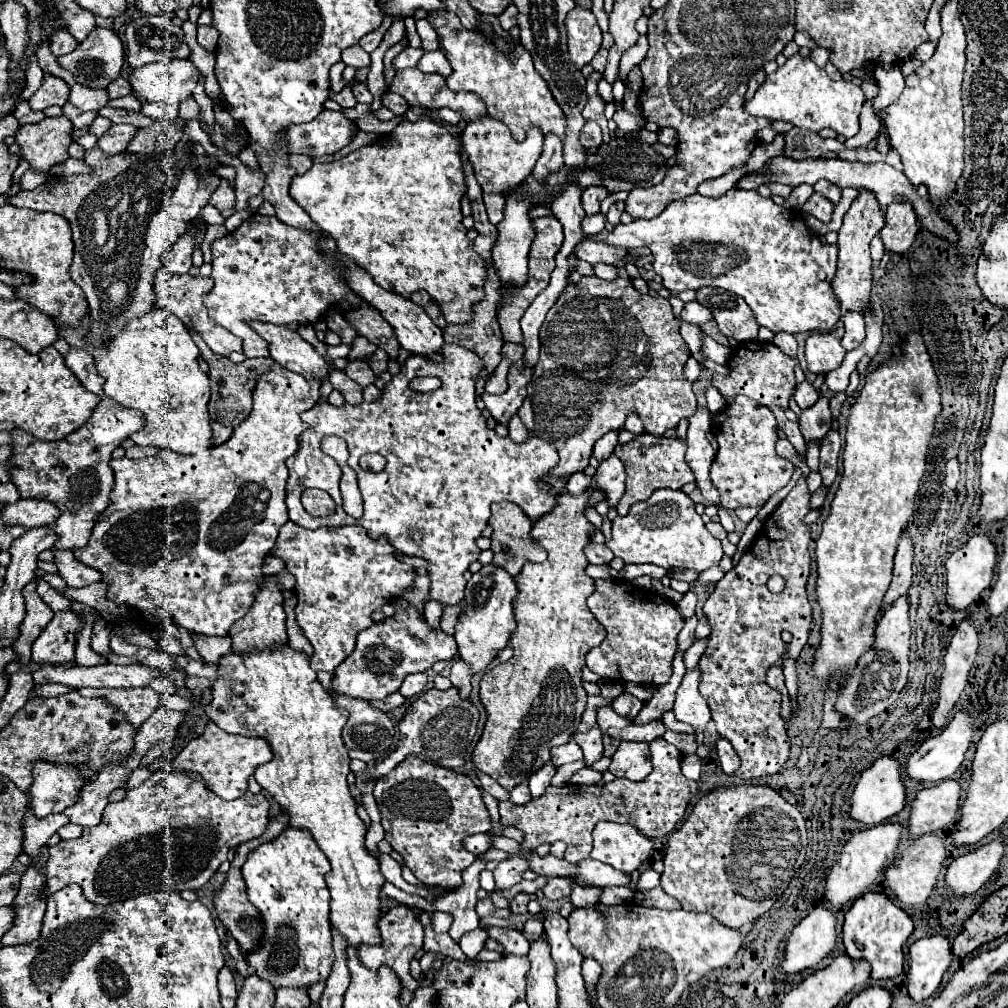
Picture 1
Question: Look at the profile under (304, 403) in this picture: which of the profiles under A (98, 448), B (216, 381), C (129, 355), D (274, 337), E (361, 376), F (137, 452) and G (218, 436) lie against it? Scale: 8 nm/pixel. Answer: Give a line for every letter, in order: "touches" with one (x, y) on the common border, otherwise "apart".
A: touches (105, 509)
B: touches (252, 395)
C: touches (187, 454)
D: touches (298, 373)
E: apart
F: touches (142, 458)
G: touches (226, 440)

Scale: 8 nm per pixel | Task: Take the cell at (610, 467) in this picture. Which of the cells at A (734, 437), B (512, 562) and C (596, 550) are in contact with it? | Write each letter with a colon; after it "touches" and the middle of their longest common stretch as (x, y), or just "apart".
A: apart
B: apart
C: apart

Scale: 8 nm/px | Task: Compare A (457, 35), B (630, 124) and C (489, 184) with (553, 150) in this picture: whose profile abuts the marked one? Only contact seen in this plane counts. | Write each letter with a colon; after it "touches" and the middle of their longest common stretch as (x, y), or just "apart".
A: touches (554, 134)
B: apart
C: touches (538, 156)

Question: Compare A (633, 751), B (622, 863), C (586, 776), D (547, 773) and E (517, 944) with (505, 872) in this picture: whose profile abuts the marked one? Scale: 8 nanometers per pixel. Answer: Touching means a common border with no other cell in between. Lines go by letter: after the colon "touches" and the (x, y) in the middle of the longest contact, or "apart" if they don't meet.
A: touches (647, 775)
B: touches (617, 822)
C: touches (583, 785)
D: touches (543, 793)
E: apart

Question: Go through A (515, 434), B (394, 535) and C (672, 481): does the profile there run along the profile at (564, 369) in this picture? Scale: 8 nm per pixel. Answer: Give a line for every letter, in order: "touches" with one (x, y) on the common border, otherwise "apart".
A: touches (523, 423)
B: touches (557, 454)
C: touches (653, 434)

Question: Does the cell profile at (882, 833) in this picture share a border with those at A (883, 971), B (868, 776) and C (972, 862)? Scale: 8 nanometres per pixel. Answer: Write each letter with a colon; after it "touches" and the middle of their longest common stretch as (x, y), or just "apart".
A: touches (861, 895)
B: touches (876, 824)
C: apart

